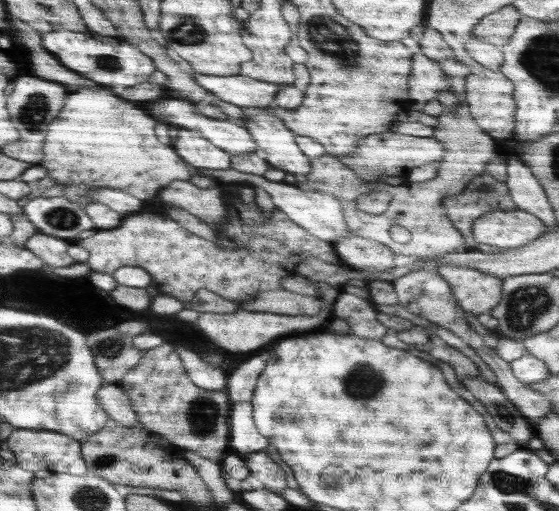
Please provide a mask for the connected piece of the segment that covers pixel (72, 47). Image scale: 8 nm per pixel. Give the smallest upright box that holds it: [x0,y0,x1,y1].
[42,31,156,87]

